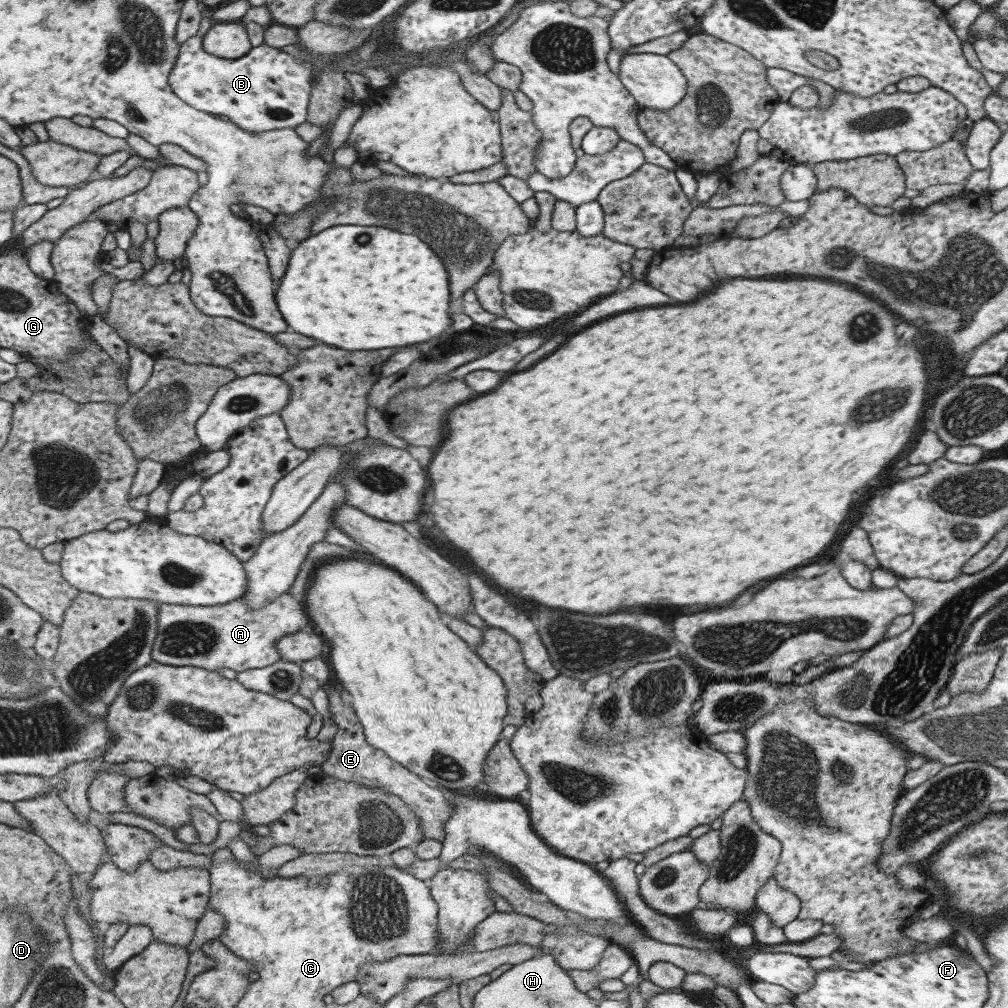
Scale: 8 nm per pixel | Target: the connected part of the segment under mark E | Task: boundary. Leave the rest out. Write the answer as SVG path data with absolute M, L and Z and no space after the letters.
M323 682L323 689L327 696L331 720L337 724L337 730L334 738L329 742L331 749L328 750L328 758L321 764L320 772L343 782L363 784L369 788L381 788L382 791L398 796L406 805L409 805L417 817L417 823L428 834L423 839L431 839L433 835L435 840L443 842L445 831L441 831L441 828L444 821L449 820L451 810L453 810L453 803L444 796L444 790L409 772L401 764L390 760L382 751L367 744L353 709L349 703L343 702L343 696L341 696L343 689L337 690L337 686L328 686L325 682Z

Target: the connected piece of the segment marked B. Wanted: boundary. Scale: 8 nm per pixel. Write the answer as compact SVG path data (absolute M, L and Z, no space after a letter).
M200 5L199 30L185 40L178 50L177 60L168 77L171 90L189 105L215 116L227 116L231 123L246 132L267 132L280 128L294 128L306 120L313 64L300 63L278 48L259 44L235 60L210 55L202 48L202 30L209 29L214 17L202 18L204 7Z

